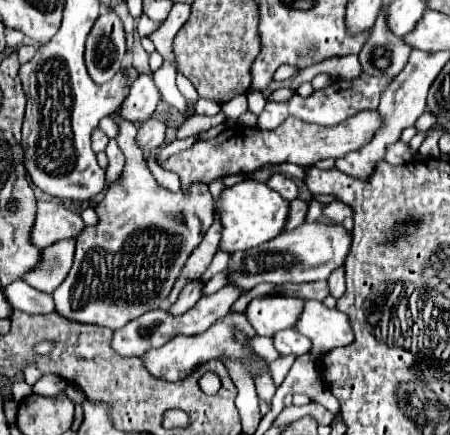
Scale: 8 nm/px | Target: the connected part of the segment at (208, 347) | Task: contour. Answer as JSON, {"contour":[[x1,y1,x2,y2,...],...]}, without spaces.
{"contour":[[228,312,226,316,216,320,206,332,194,334,194,336,174,336,174,340,170,340,168,344,150,350,142,360,144,360,146,368,150,368,150,372,162,380,182,380,182,378,190,376,190,372,194,372,194,368,198,368,210,360,222,360,222,358,230,358,230,360,240,362,244,366,244,370,250,374,250,378,254,378,256,376,254,366,252,366,254,364,254,350,246,344,240,344,234,338,234,330,240,330,246,338,256,336,256,332,244,312,240,312,240,314]]}

